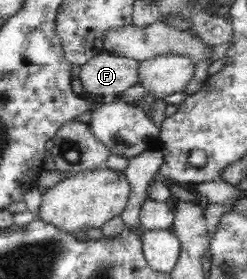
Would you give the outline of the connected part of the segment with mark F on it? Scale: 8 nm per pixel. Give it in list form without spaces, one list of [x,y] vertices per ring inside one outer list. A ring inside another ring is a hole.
[[[104,52],[78,68],[79,92],[110,101],[135,84],[139,67],[140,63],[133,59]]]

